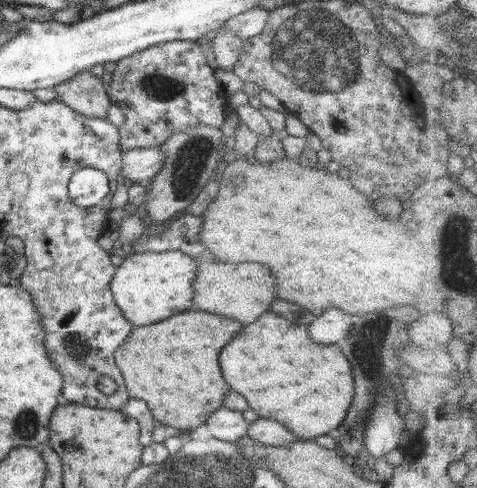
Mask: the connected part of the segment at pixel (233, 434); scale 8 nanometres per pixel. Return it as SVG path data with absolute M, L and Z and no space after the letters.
M221 407L213 414L209 414L205 426L213 438L225 442L236 442L246 434L248 424L243 420L242 412L233 412Z

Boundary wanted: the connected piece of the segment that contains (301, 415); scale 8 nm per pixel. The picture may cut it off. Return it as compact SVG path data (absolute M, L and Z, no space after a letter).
M269 311L263 312L255 322L243 326L235 334L235 338L221 348L219 368L229 388L241 394L247 406L259 418L273 418L281 422L291 434L303 441L309 441L315 436L335 430L345 418L345 412L351 405L354 395L351 366L337 346L313 344L307 336L305 326L289 324L287 320L281 320L279 316Z

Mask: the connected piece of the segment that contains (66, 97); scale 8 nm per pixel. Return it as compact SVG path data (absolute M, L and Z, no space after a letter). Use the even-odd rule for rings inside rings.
M89 71L79 72L69 78L51 87L55 92L56 100L68 106L73 112L87 117L97 117L105 119L107 108L109 108L110 100L106 95L106 89L103 88L100 78L95 78Z

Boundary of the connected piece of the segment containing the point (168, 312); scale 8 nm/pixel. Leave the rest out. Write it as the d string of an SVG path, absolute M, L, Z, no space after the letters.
M175 250L165 252L131 252L116 267L110 281L114 304L133 327L153 324L170 316L193 310L193 278L197 262Z

